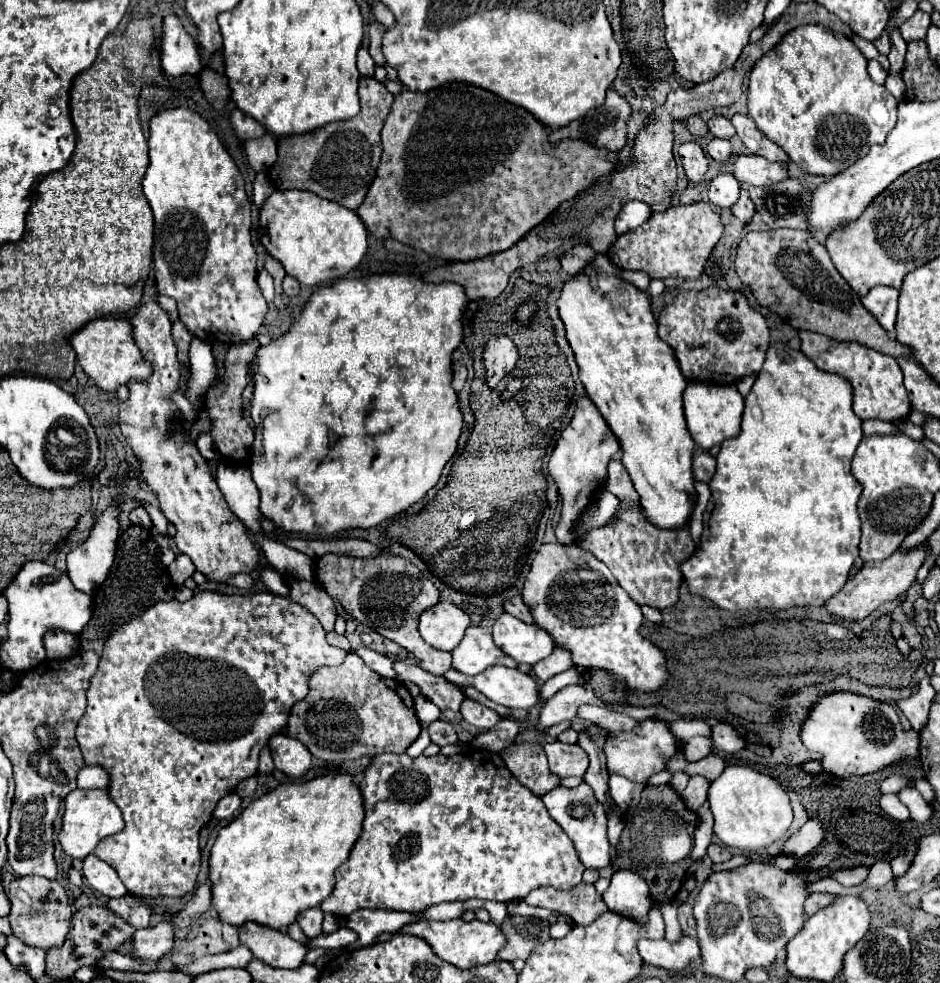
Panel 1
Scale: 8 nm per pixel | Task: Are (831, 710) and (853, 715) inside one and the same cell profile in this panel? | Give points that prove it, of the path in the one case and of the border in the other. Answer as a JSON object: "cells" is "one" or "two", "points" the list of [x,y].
{"cells":"one","points":[[842,716]]}

